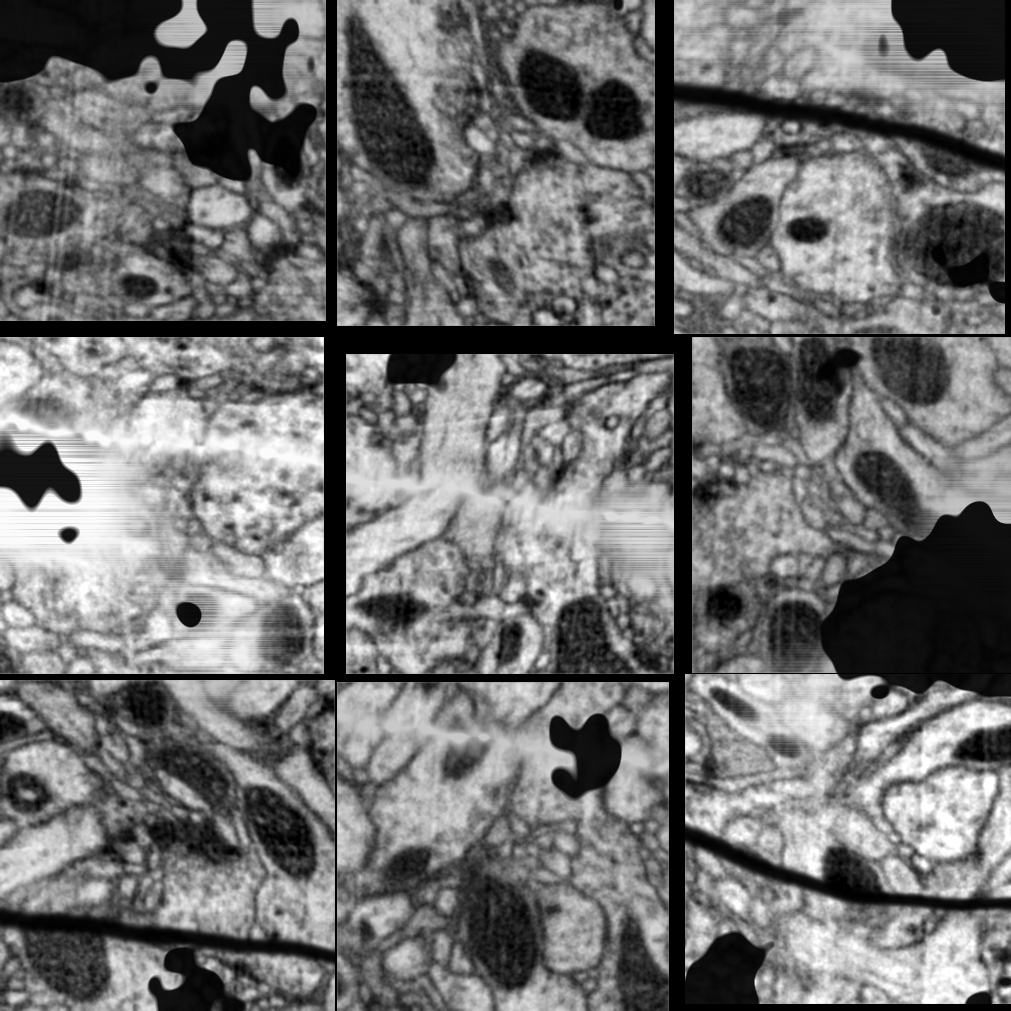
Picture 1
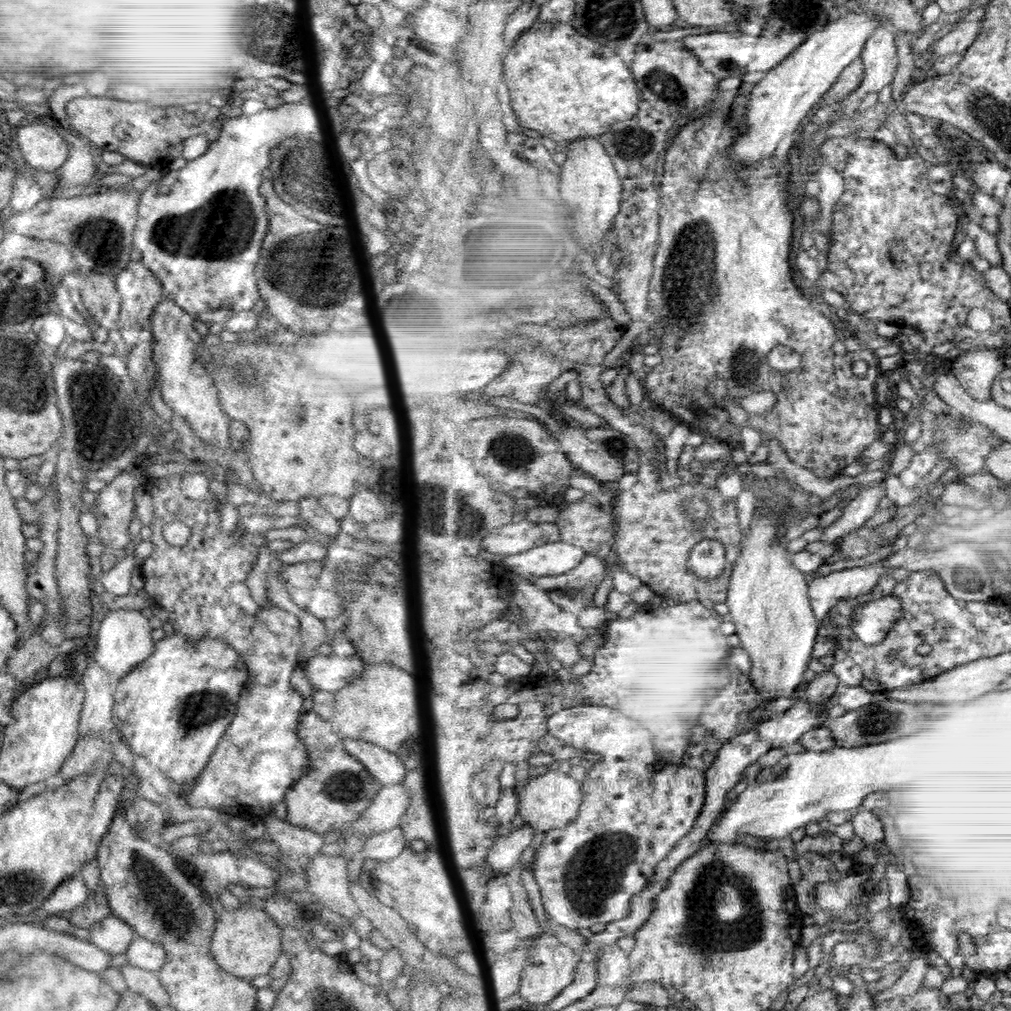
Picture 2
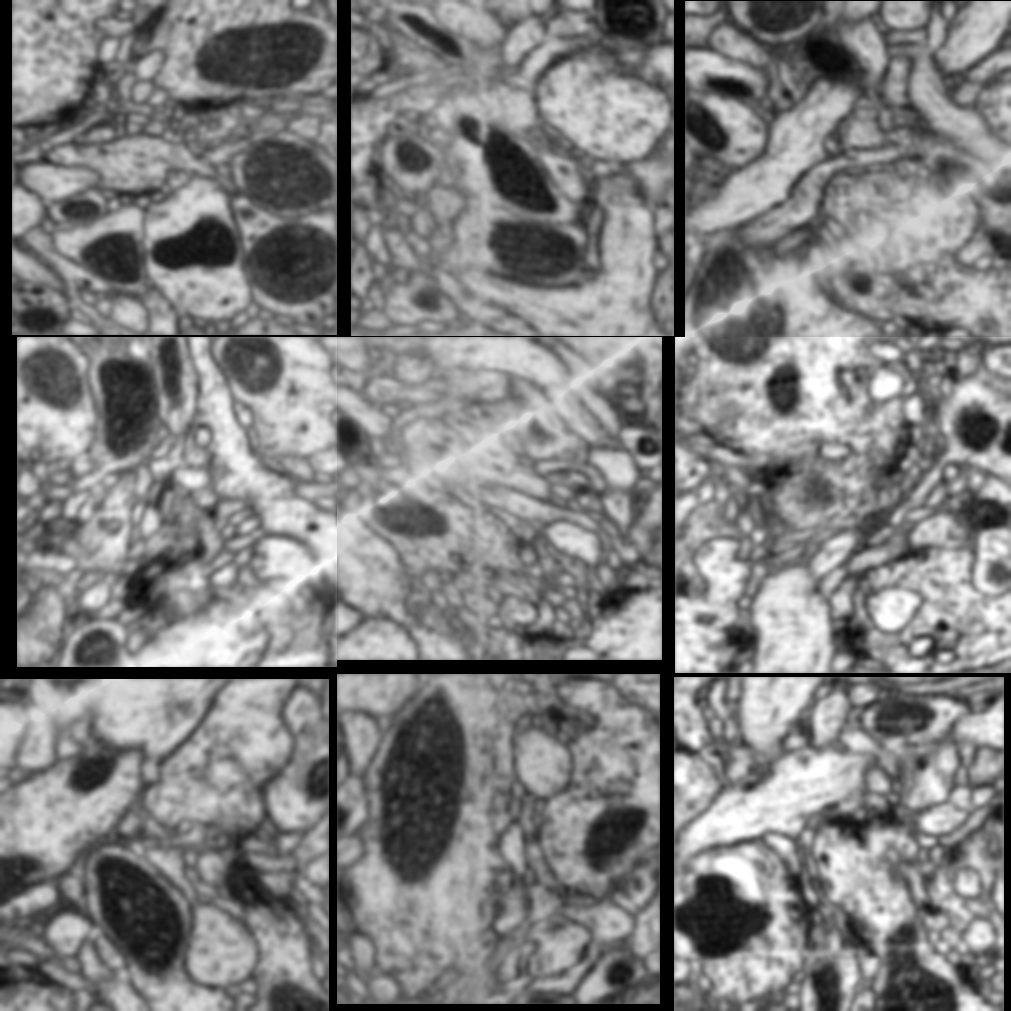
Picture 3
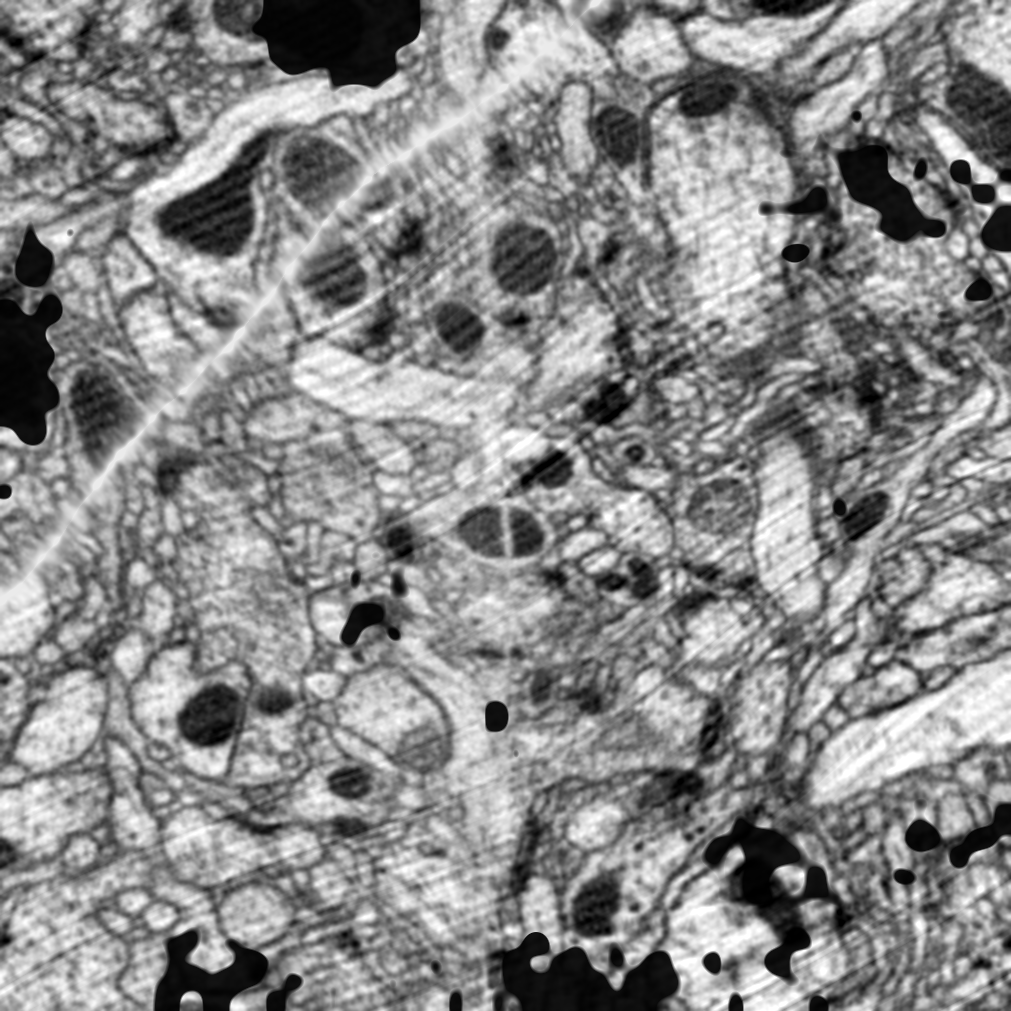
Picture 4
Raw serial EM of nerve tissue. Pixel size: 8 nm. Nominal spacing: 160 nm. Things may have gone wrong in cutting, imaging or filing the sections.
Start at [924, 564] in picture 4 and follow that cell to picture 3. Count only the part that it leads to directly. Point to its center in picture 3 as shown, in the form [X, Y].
[894, 609]

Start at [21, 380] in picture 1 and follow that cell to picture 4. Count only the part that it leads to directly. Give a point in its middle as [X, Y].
[381, 707]

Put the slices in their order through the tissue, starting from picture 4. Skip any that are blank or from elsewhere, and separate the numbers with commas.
4, 2, 3, 1

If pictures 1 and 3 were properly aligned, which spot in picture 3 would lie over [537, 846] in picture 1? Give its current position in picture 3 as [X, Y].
[176, 849]

